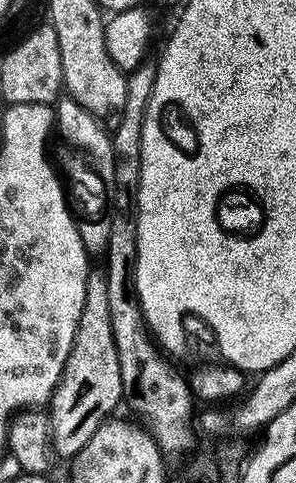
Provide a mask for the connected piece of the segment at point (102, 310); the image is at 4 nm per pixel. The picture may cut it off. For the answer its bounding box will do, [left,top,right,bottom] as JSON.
[47,274,127,461]

